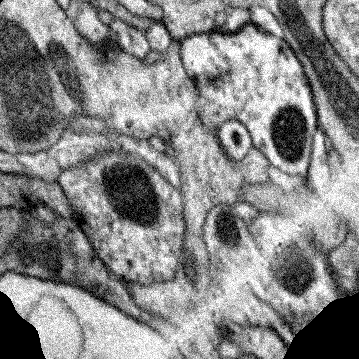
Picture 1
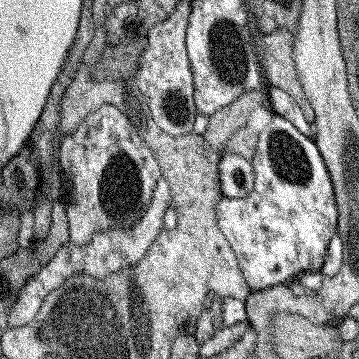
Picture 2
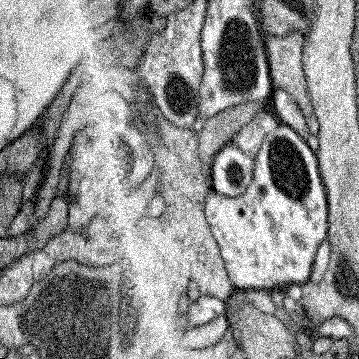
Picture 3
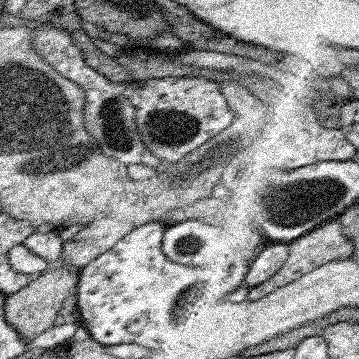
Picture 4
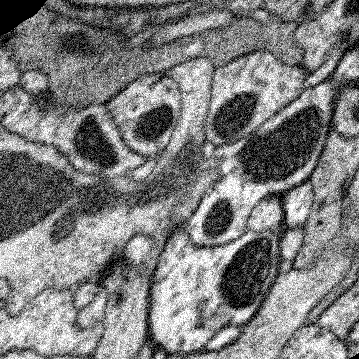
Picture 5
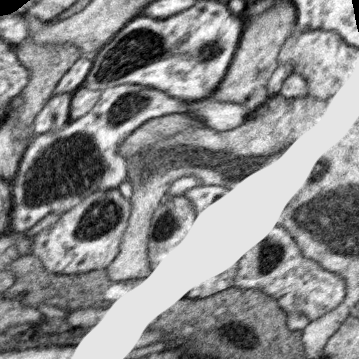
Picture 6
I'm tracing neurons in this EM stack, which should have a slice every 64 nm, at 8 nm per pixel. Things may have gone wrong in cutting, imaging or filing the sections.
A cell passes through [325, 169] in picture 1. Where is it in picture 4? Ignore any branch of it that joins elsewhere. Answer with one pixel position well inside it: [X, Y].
[271, 259]

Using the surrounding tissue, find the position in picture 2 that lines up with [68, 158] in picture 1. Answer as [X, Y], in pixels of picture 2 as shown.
[92, 260]

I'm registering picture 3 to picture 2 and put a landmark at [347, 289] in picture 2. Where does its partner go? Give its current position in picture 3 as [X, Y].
[328, 302]

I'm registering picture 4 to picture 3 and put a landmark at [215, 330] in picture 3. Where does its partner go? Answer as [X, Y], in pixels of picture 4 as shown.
[29, 263]

